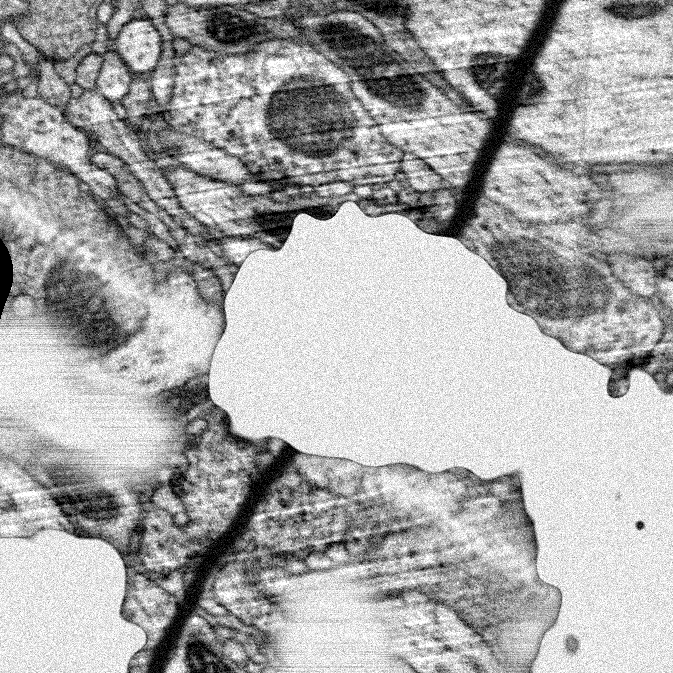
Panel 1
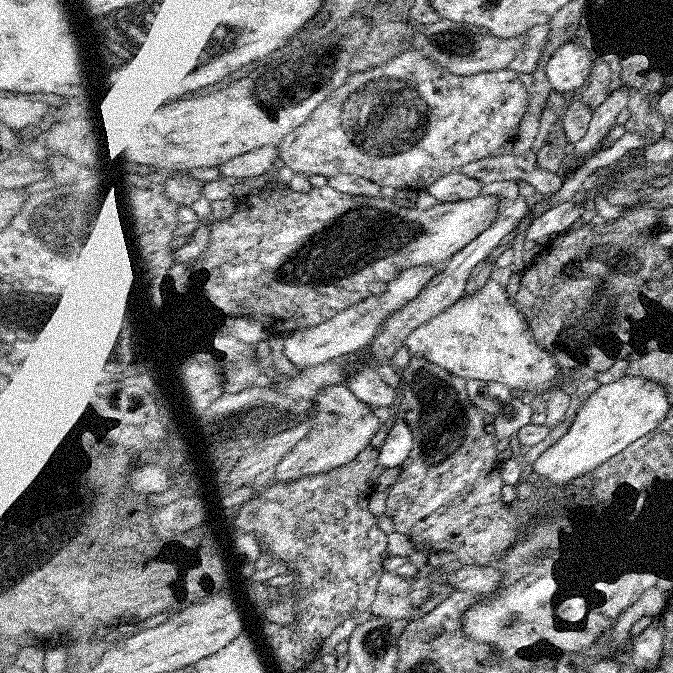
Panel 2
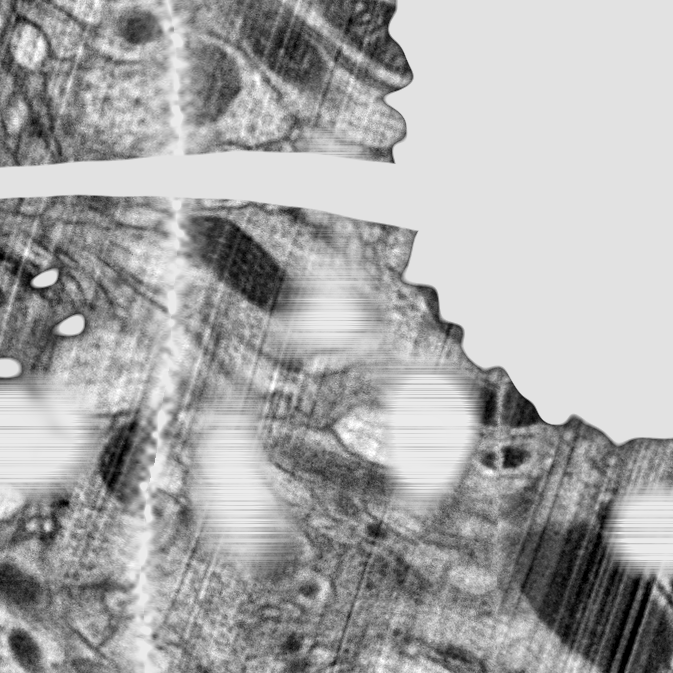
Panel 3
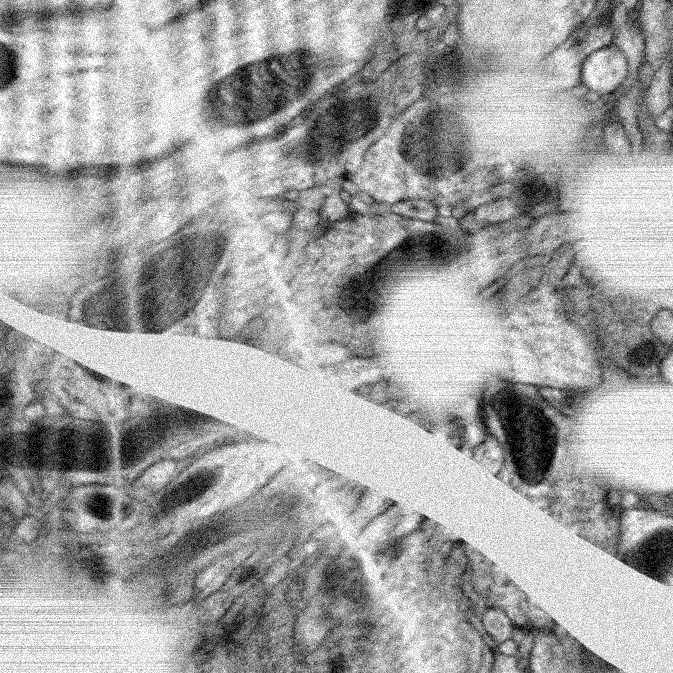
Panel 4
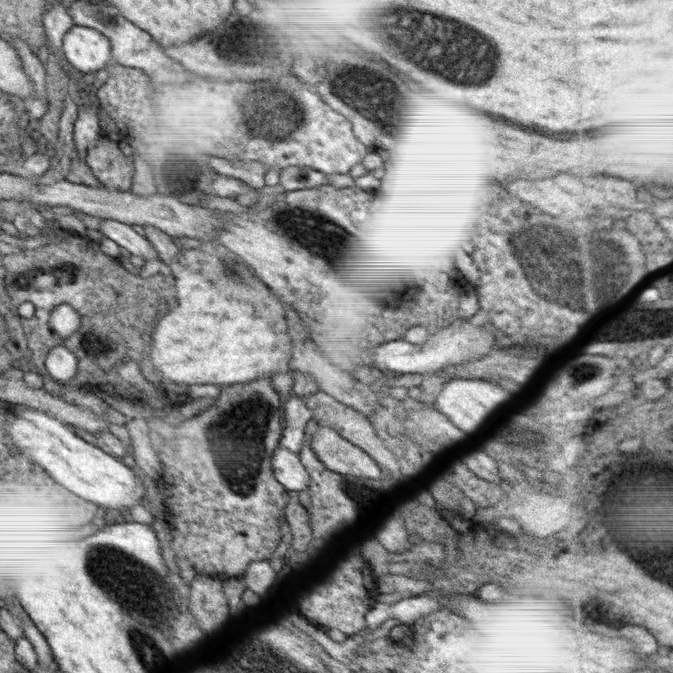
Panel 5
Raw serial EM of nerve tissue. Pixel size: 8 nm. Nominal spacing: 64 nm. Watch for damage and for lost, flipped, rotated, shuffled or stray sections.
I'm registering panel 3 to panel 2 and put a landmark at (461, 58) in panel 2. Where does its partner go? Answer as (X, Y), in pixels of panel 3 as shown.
(132, 43)

